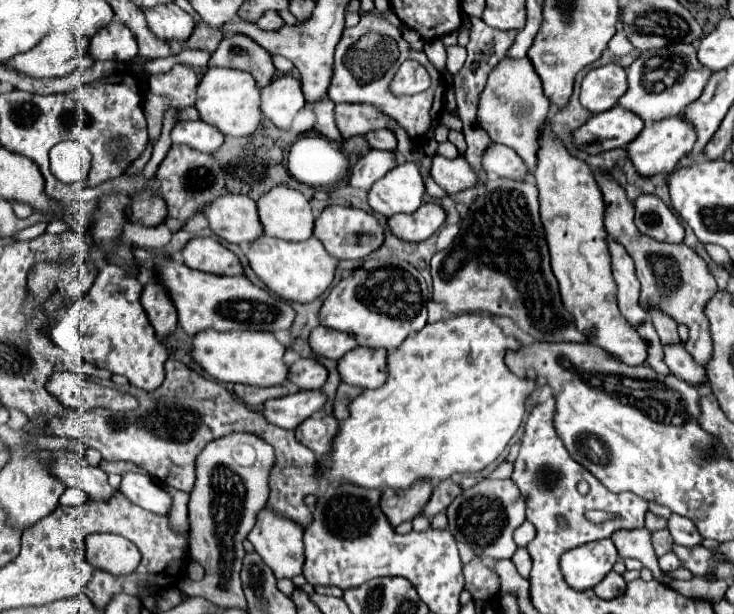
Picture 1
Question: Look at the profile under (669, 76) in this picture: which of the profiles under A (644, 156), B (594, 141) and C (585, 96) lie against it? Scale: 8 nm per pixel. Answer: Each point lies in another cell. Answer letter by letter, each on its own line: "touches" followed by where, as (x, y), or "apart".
A: touches (671, 115)
B: touches (631, 112)
C: touches (626, 86)

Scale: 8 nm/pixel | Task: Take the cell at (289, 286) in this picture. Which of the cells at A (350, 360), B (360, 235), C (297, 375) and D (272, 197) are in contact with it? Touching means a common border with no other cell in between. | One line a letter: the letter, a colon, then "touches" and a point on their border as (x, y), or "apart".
A: apart
B: touches (324, 248)
C: apart
D: touches (286, 240)

